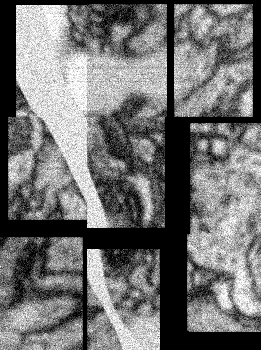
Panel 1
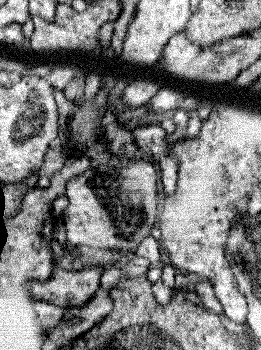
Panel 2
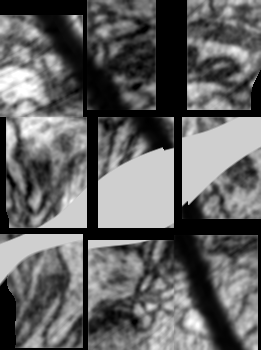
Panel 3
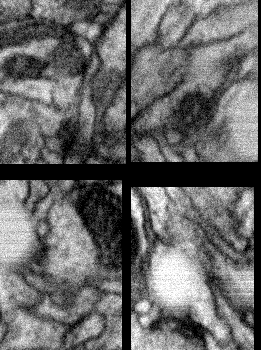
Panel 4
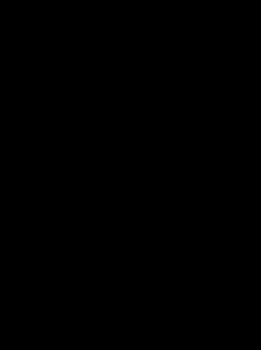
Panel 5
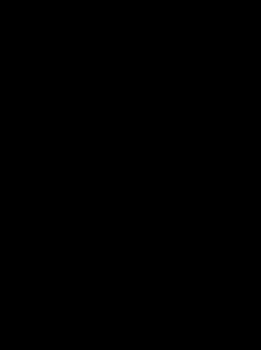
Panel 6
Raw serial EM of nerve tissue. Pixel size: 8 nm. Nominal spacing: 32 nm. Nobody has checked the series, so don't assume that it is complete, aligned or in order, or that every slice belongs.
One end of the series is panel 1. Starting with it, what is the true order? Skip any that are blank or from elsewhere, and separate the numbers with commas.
1, 2, 3, 4

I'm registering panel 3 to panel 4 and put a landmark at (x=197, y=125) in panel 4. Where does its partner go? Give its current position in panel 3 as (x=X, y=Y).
(x=74, y=104)

